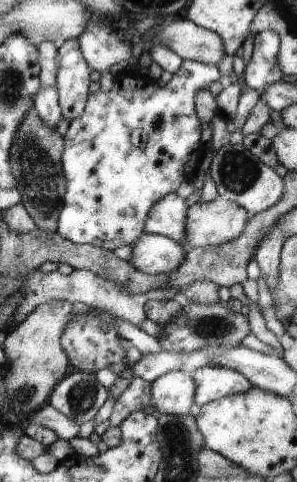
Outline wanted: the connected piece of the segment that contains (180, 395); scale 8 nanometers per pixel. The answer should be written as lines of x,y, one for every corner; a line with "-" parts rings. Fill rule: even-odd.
171,370
150,384
156,413
186,416
194,404
195,382
189,372

